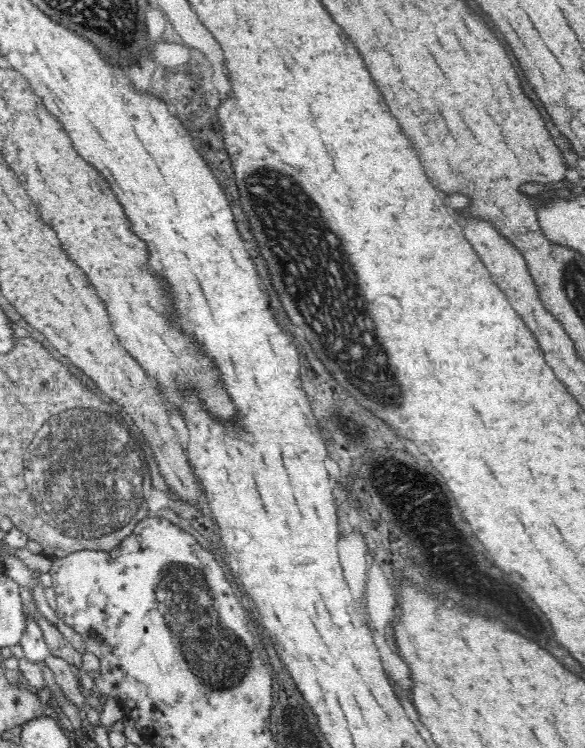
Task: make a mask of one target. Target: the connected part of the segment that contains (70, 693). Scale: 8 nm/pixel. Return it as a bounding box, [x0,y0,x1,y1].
[43,655,100,731]

